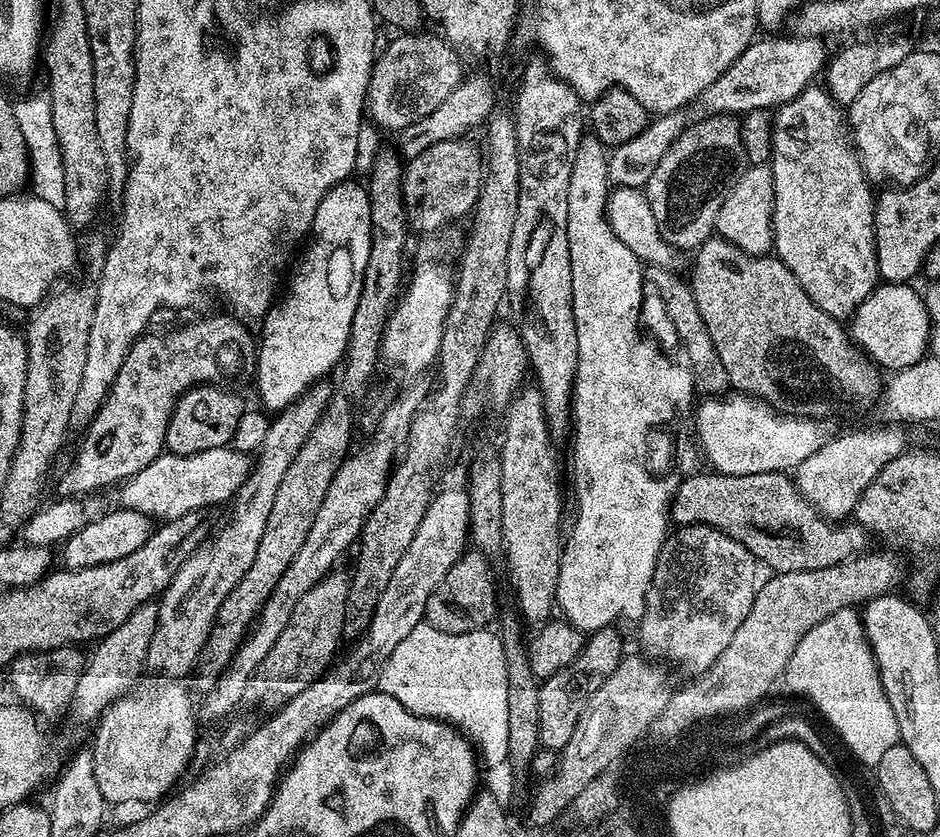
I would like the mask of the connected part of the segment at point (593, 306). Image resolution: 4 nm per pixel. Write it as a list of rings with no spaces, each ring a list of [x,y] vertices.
[[[585,134],[581,140],[576,157],[572,163],[570,174],[570,186],[568,187],[568,218],[566,220],[566,232],[570,238],[570,272],[572,274],[572,305],[574,306],[574,322],[578,330],[578,366],[576,367],[576,380],[572,384],[572,420],[576,437],[572,440],[572,492],[576,495],[576,517],[572,520],[572,537],[563,541],[564,553],[560,559],[560,573],[558,574],[558,586],[556,604],[561,615],[585,634],[599,632],[619,623],[620,619],[630,620],[637,623],[645,612],[645,598],[648,593],[652,575],[655,572],[656,560],[663,548],[665,540],[670,535],[670,505],[676,493],[678,480],[672,474],[653,475],[647,464],[647,442],[651,434],[663,429],[670,423],[683,408],[691,409],[694,404],[694,376],[687,367],[679,368],[664,352],[659,352],[646,337],[640,333],[640,307],[644,304],[644,288],[646,289],[645,269],[642,262],[633,252],[626,250],[626,245],[614,232],[606,209],[608,207],[608,193],[610,183],[608,179],[608,157],[606,145],[594,134]]]

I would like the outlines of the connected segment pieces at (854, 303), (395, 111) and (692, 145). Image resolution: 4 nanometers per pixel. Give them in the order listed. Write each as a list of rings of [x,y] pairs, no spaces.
[[[809,86],[804,92],[798,94],[792,101],[777,107],[772,121],[772,158],[770,167],[774,178],[774,210],[772,211],[772,242],[775,255],[794,274],[794,278],[810,294],[810,298],[826,314],[837,318],[848,318],[855,313],[858,306],[862,306],[865,298],[872,293],[872,289],[878,283],[878,273],[876,271],[876,205],[874,203],[873,185],[864,174],[864,167],[860,165],[860,154],[856,151],[850,129],[846,123],[846,112],[841,105],[837,104],[835,98],[823,87]]]
[[[425,30],[400,34],[388,44],[388,49],[377,55],[368,83],[366,116],[380,128],[399,134],[406,126],[426,118],[430,110],[442,106],[446,98],[461,82],[461,53],[453,48],[443,35],[431,36]]]
[[[705,115],[694,124],[689,123],[683,135],[674,140],[665,152],[665,156],[658,162],[653,176],[646,185],[646,195],[650,202],[650,210],[654,210],[654,218],[660,223],[666,233],[669,244],[677,250],[695,250],[701,248],[716,231],[718,210],[722,210],[722,202],[726,202],[726,194],[734,190],[738,178],[750,167],[748,155],[744,149],[744,134],[742,124],[735,115]]]

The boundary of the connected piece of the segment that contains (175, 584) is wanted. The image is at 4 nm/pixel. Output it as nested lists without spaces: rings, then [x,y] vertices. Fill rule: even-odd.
[[[317,383],[291,408],[285,408],[269,423],[266,442],[262,442],[251,465],[251,472],[231,501],[232,513],[229,514],[228,521],[221,526],[217,536],[215,533],[211,539],[201,544],[196,553],[176,571],[171,583],[159,597],[159,618],[145,660],[148,670],[152,669],[160,672],[156,674],[180,680],[195,666],[196,660],[198,664],[222,602],[228,597],[230,590],[234,590],[242,574],[250,570],[250,562],[254,562],[254,554],[258,554],[262,530],[266,530],[270,510],[274,508],[274,494],[278,494],[278,486],[282,486],[282,478],[286,476],[290,462],[294,462],[310,430],[314,430],[320,415],[328,407],[333,391],[331,383]]]

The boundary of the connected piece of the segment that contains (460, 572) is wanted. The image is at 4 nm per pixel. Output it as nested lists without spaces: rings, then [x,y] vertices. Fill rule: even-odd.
[[[477,550],[465,551],[463,556],[450,566],[446,578],[432,591],[432,597],[426,602],[424,620],[443,632],[462,634],[470,630],[488,628],[497,615],[496,612],[496,576],[492,573],[490,560]]]

